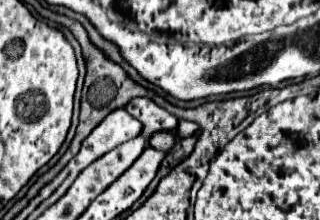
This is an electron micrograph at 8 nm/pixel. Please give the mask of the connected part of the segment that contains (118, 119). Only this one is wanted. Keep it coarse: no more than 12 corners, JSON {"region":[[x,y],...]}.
{"region":[[126,109],[112,111],[82,143],[80,171],[142,125]]}

